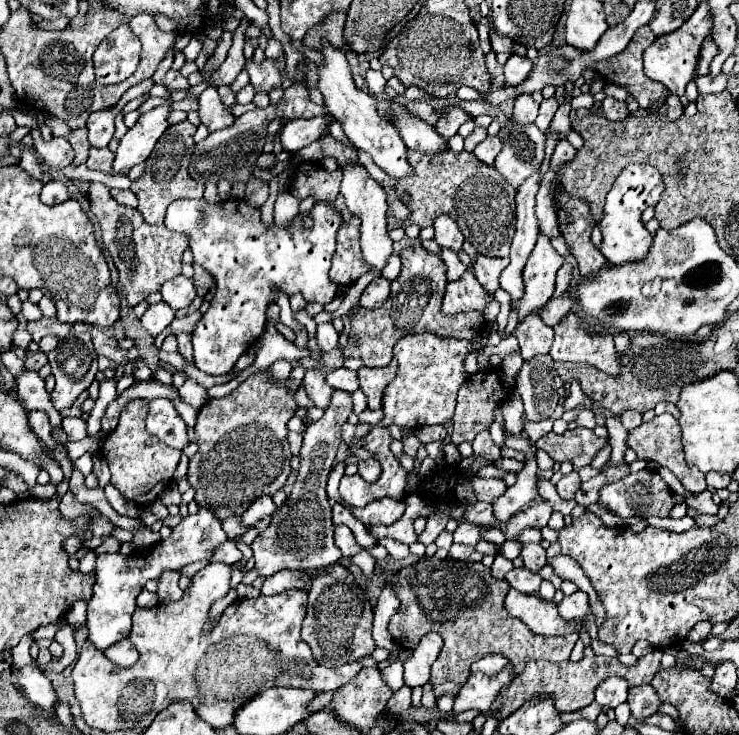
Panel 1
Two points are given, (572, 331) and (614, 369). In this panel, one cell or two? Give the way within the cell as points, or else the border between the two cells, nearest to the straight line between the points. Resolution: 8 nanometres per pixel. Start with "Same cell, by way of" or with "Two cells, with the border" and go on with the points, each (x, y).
Same cell, by way of (592, 357)

